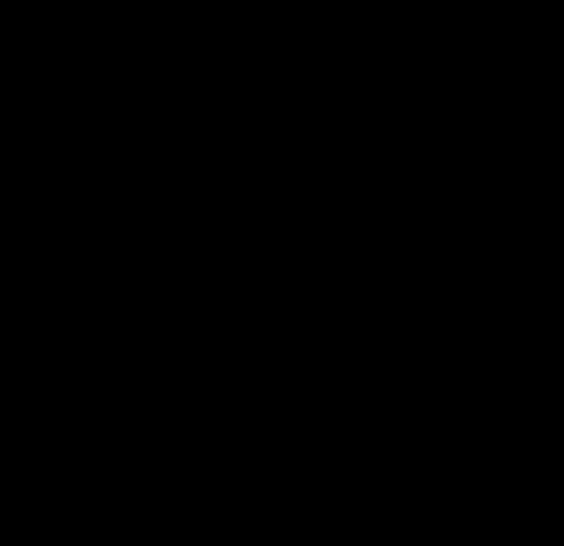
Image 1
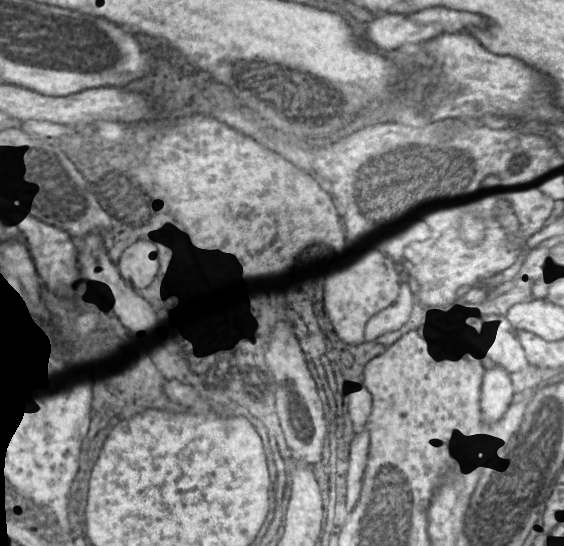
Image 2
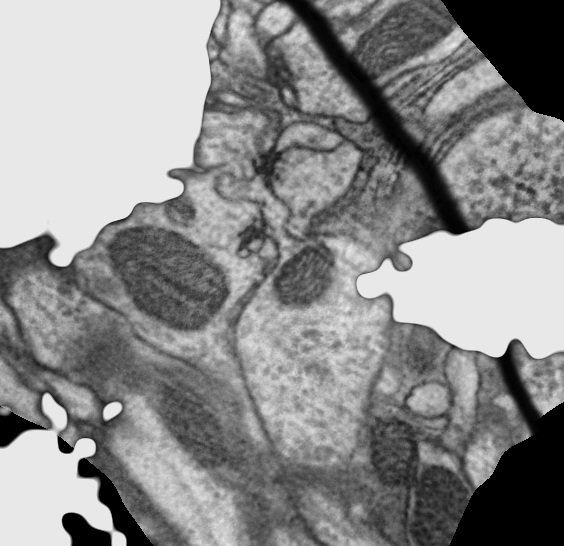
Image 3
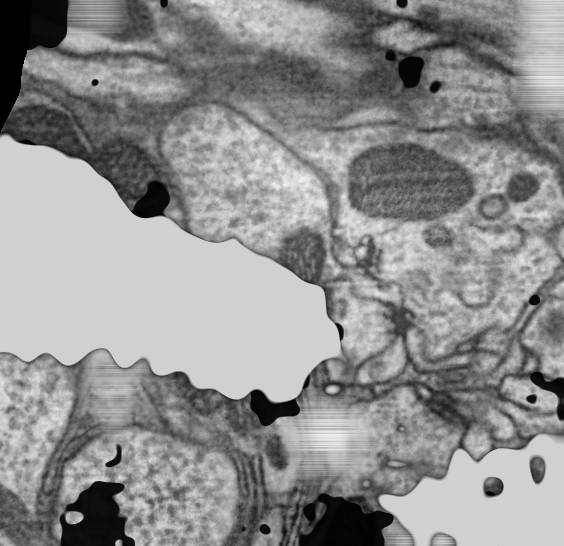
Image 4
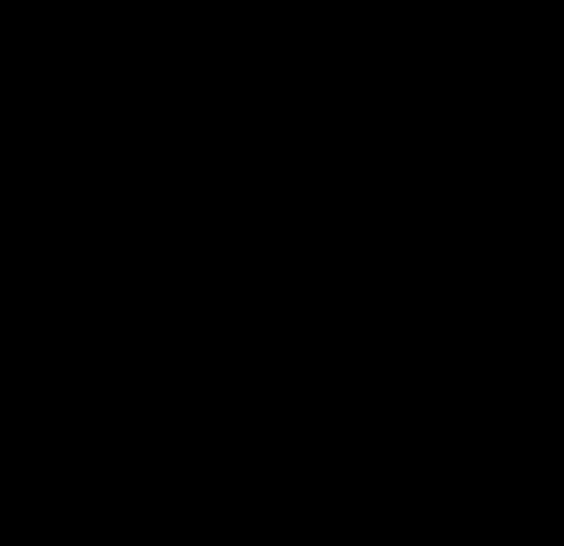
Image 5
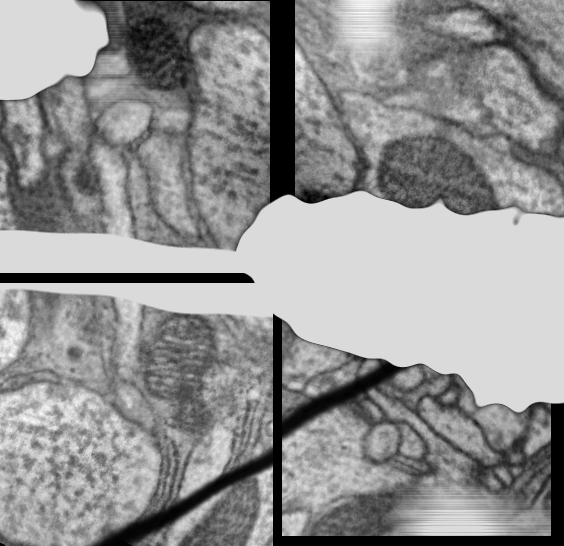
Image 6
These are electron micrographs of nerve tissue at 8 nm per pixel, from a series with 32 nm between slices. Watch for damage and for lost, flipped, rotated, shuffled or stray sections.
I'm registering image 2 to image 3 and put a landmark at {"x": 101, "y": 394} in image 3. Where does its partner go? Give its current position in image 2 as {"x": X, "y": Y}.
{"x": 376, "y": 55}

